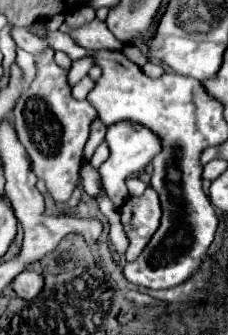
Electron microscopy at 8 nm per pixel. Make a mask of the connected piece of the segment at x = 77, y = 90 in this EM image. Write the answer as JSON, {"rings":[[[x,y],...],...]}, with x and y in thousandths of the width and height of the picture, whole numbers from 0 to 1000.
{"rings":[[[368,227],[333,257],[325,257],[325,293],[342,299],[377,299],[386,275],[412,263],[412,239],[395,227]]]}

